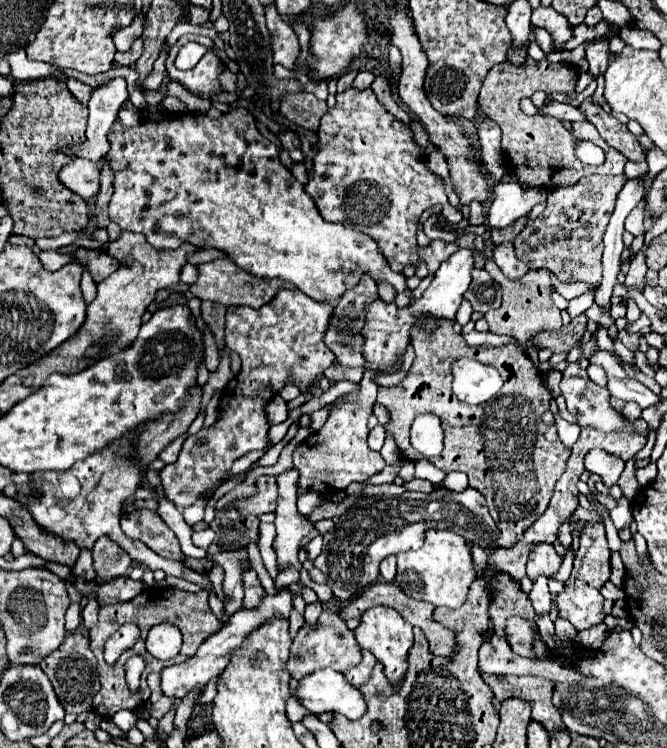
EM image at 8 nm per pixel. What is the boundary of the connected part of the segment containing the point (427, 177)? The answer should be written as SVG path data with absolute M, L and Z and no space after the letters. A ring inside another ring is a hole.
M348 88L342 94L336 94L336 106L324 114L318 136L320 136L320 150L314 158L314 168L312 174L308 176L310 180L304 186L304 190L316 202L322 218L328 222L340 222L348 228L360 230L370 238L374 238L394 272L402 272L404 266L408 264L414 266L422 258L430 274L434 274L438 266L448 256L452 256L452 252L456 252L456 248L448 248L448 244L440 240L434 240L428 248L420 248L416 242L418 220L422 212L434 204L444 206L446 218L462 218L462 216L460 210L450 206L444 186L436 182L436 174L432 174L426 168L424 158L420 156L420 148L412 142L412 130L396 122L394 116L390 116L380 106L372 90Z

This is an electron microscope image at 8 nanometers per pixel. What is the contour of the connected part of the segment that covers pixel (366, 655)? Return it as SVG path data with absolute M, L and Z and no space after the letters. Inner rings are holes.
M362 650L362 660L360 660L360 664L358 664L356 668L350 668L344 676L346 676L346 680L348 680L350 684L360 686L360 684L364 684L364 682L370 678L374 664L376 664L376 658L372 656L372 652Z

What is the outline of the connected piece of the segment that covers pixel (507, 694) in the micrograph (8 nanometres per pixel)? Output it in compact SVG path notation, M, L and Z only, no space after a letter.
M480 672L480 676L484 676L484 682L490 684L492 694L496 700L508 700L508 698L520 698L524 702L528 702L532 706L532 720L544 724L544 728L548 728L550 732L556 730L564 730L564 724L560 722L560 710L552 704L552 692L554 692L554 684L550 680L544 680L540 676L500 676L500 674L486 674Z

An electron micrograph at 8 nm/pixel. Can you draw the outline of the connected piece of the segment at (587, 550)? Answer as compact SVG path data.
M586 522L586 526L580 532L580 548L576 550L574 568L570 578L566 580L566 588L558 594L556 604L560 610L560 616L574 624L576 630L586 630L594 624L600 624L604 620L604 596L600 594L600 588L610 578L610 548L604 534L602 522Z

